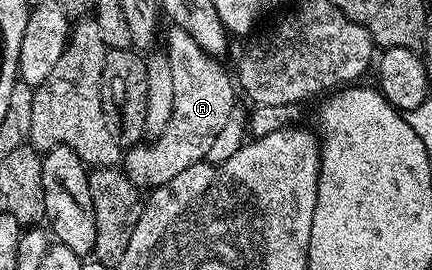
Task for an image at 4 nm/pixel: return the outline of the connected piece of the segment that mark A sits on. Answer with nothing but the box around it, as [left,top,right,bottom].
[123,26,235,189]

